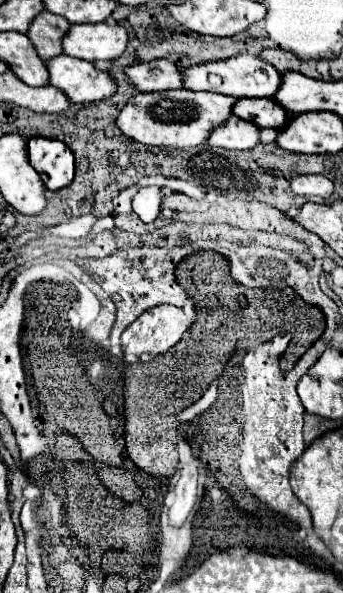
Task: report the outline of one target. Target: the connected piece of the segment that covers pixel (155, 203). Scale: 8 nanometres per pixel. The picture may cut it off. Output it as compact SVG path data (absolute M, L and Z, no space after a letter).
M141 188L137 198L133 198L133 212L147 224L155 222L161 212L161 202L163 194L159 188Z

